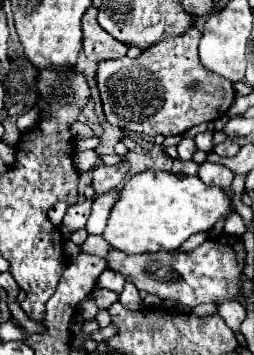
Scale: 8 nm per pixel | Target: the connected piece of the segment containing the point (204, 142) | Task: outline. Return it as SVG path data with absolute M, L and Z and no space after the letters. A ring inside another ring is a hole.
M205 131L205 133L199 133L195 137L195 143L197 143L197 149L205 151L207 155L213 151L213 131Z

